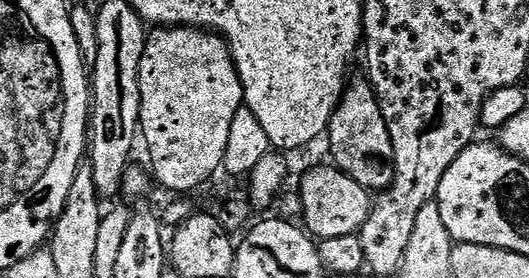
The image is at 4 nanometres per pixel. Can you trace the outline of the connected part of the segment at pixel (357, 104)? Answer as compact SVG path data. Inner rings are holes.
M366 79L355 80L346 85L339 104L331 115L331 121L325 133L325 140L331 143L331 156L334 167L344 172L353 182L368 190L387 190L395 173L391 163L391 139L387 136L387 127L379 115L379 105L373 95L373 89Z

